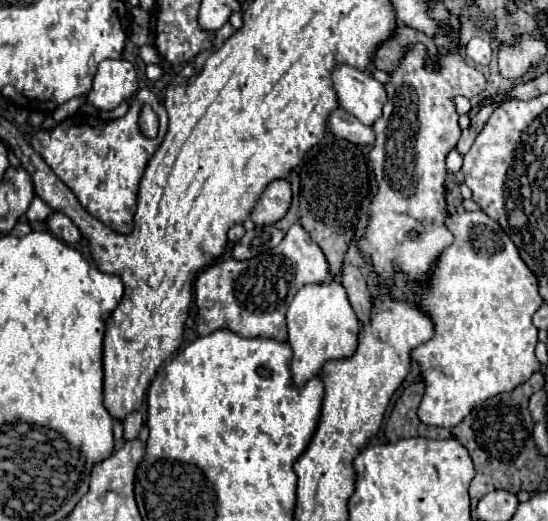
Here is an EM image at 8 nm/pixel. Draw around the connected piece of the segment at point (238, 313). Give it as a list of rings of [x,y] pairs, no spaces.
[[[295,223],[273,249],[271,259],[259,261],[253,267],[249,261],[225,259],[203,269],[195,281],[195,301],[199,309],[197,333],[205,337],[215,329],[235,329],[241,337],[275,337],[275,341],[287,341],[285,311],[295,293],[303,285],[325,283],[329,277],[329,265],[309,237],[309,233]]]

